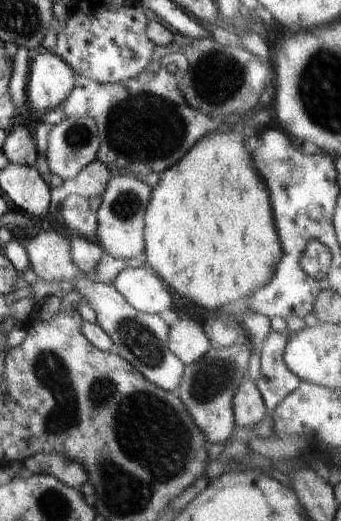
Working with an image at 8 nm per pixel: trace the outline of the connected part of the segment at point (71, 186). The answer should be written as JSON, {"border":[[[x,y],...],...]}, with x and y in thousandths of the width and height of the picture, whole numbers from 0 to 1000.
{"border":[[[282,305],[235,326],[223,340],[185,347],[176,359],[150,361],[150,382],[170,392],[179,378],[235,374],[240,378],[293,378],[311,367],[328,336],[299,309]]]}

